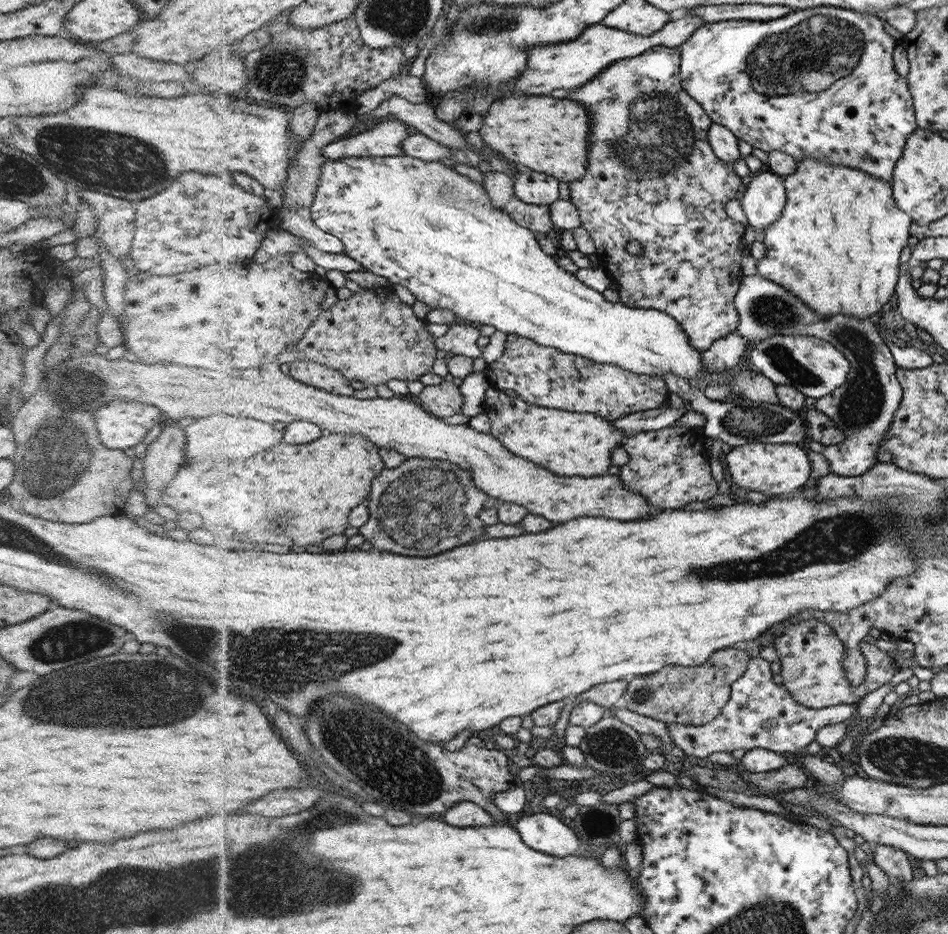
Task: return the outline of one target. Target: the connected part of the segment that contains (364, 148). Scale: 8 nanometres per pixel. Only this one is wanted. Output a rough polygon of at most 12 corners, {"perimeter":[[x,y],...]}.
{"perimeter":[[402,120],[328,144],[329,160],[400,156],[416,131]]}

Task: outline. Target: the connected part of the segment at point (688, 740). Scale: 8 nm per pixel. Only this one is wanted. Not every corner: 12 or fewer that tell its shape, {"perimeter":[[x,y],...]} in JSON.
{"perimeter":[[750,658],[721,715],[667,726],[684,754],[805,751],[857,706],[804,708]]}

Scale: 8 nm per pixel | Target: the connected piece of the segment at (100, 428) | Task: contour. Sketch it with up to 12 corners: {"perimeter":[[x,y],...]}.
{"perimeter":[[116,398],[97,408],[104,446],[143,442],[164,416],[157,406]]}

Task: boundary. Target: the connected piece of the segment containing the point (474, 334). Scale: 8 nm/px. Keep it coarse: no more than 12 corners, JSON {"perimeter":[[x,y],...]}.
{"perimeter":[[454,324],[438,350],[477,359],[480,328]]}

